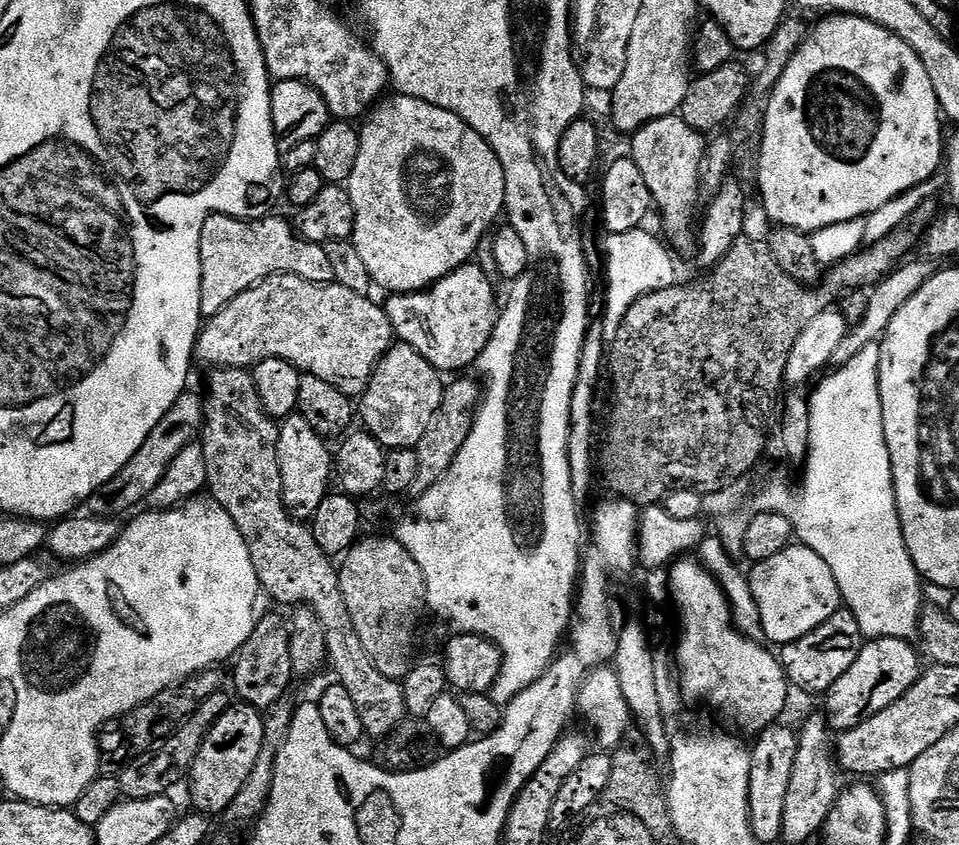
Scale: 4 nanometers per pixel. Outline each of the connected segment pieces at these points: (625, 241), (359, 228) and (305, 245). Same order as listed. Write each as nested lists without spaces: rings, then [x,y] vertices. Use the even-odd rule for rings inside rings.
[[[641,226],[634,230],[605,235],[604,268],[608,271],[608,301],[604,304],[602,324],[605,337],[616,335],[618,326],[622,326],[622,318],[626,318],[626,310],[630,310],[630,306],[634,306],[638,298],[651,292],[672,288],[678,283],[676,264],[671,256],[673,253],[665,247],[659,235],[651,236],[646,229],[647,227]]]
[[[401,94],[390,96],[381,99],[371,109],[370,115],[363,121],[363,123],[365,122],[364,128],[359,129],[358,162],[354,162],[354,174],[350,174],[346,185],[350,194],[350,202],[354,206],[354,230],[351,241],[358,250],[358,255],[362,257],[362,262],[366,262],[366,270],[370,270],[370,278],[377,289],[385,288],[388,294],[413,293],[431,287],[437,280],[446,278],[452,271],[458,270],[459,267],[469,263],[475,257],[472,255],[475,254],[476,247],[483,242],[484,235],[486,235],[486,240],[490,229],[497,223],[495,220],[505,211],[504,171],[502,170],[502,162],[494,149],[458,114],[451,113],[448,109],[439,108],[430,102],[422,101],[418,97]]]
[[[209,214],[204,219],[200,235],[200,314],[211,318],[220,313],[238,294],[250,290],[268,276],[297,276],[306,282],[330,284],[334,281],[334,270],[330,267],[330,258],[326,258],[324,245],[305,240],[291,223],[288,224],[277,214],[259,218],[241,218],[238,216],[218,216]]]

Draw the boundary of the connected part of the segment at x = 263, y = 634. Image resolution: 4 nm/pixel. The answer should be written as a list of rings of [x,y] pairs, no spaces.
[[[274,614],[262,616],[257,621],[234,662],[234,686],[239,694],[237,697],[243,703],[264,712],[287,695],[286,690],[294,678],[290,662],[290,636],[288,630],[280,627],[280,620]]]

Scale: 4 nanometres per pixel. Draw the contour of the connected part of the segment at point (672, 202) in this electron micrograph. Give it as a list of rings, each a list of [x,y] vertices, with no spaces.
[[[675,114],[658,117],[641,126],[636,129],[631,140],[630,159],[636,163],[638,170],[642,170],[642,178],[646,178],[646,186],[652,191],[653,205],[658,212],[660,208],[666,240],[668,235],[667,243],[673,249],[691,249],[694,244],[694,225],[698,220],[696,191],[702,188],[700,167],[704,161],[705,137],[686,126],[684,119]]]

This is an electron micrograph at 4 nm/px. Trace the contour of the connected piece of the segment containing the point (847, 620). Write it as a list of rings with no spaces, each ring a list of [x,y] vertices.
[[[841,606],[826,618],[826,622],[822,622],[822,626],[818,626],[818,630],[810,630],[810,634],[783,645],[778,659],[784,667],[784,676],[795,691],[797,688],[800,692],[816,696],[819,692],[820,695],[826,694],[834,682],[850,669],[865,643],[866,637],[862,634],[862,626],[858,626],[858,618],[854,618],[847,606]]]

